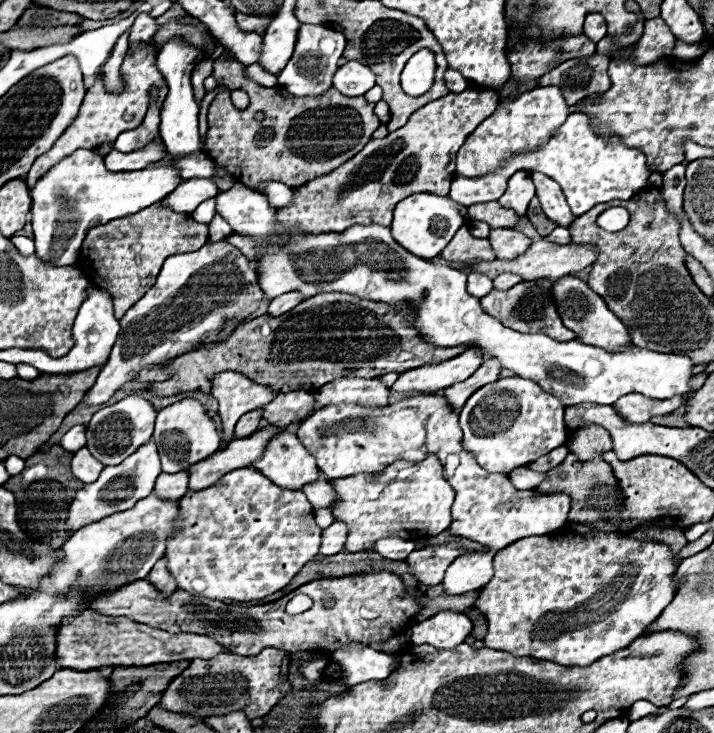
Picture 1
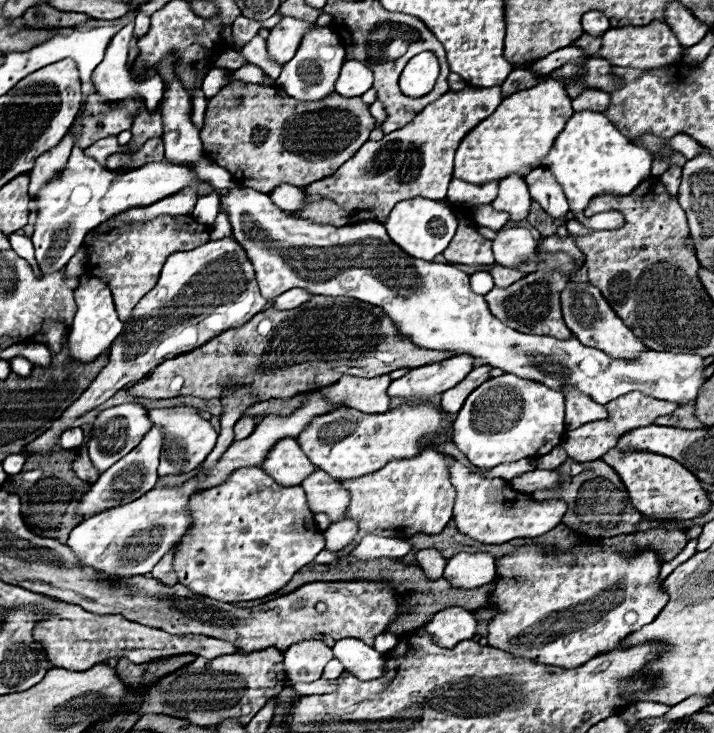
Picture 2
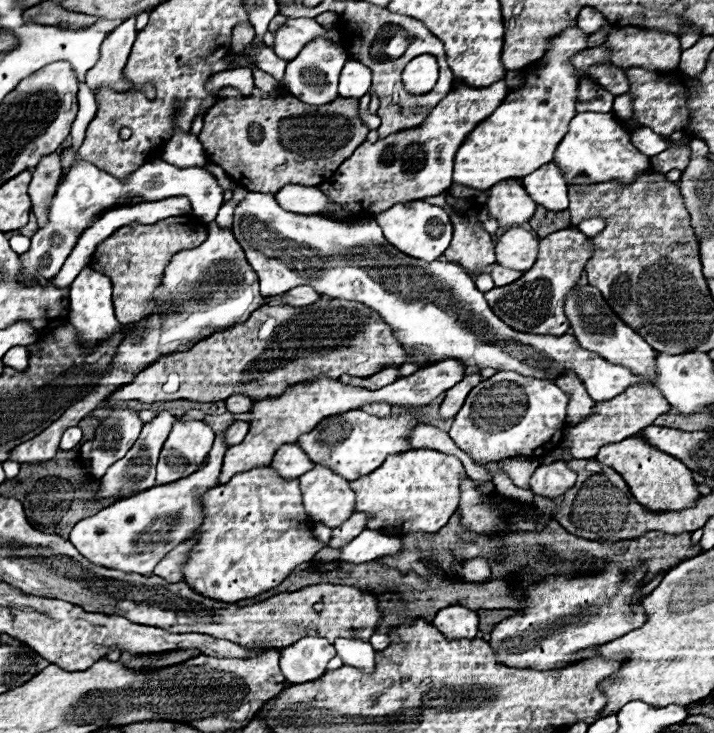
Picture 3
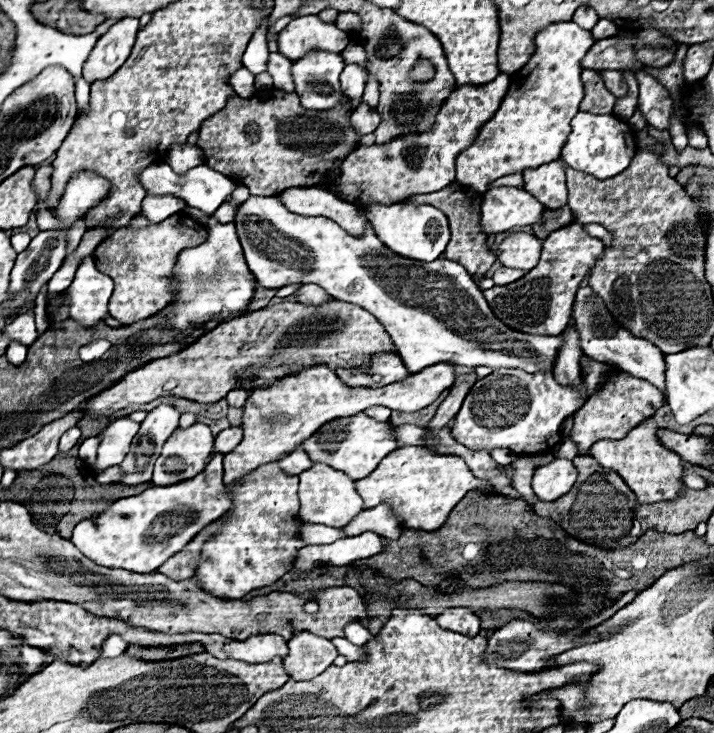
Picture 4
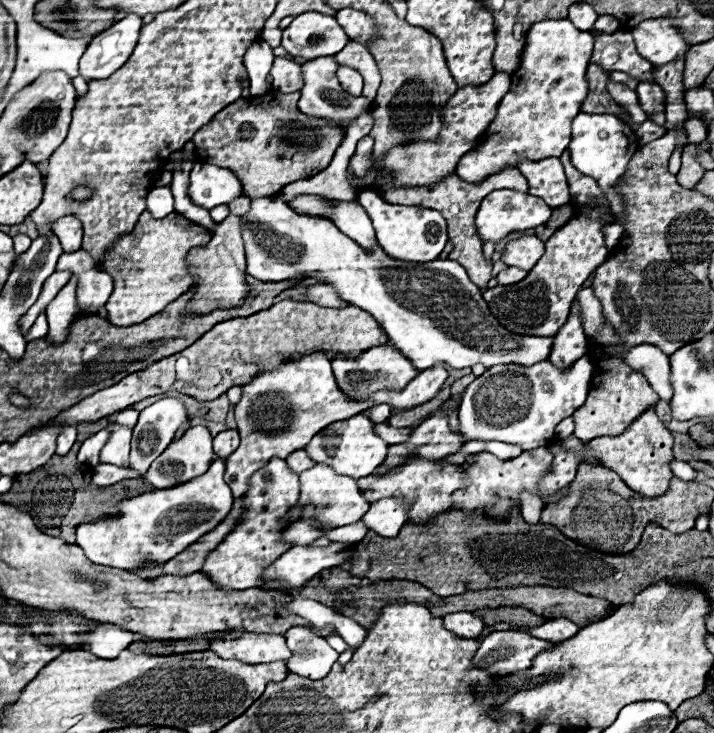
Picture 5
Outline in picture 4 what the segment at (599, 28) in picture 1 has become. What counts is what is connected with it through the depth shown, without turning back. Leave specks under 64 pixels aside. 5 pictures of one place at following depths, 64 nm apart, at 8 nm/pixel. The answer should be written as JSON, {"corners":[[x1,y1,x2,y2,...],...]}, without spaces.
{"corners":[[580,6,576,8,574,16,572,16,572,22,576,22,580,28,584,30,592,30,596,26,596,22,600,20,600,16,594,12,594,8,590,6]]}

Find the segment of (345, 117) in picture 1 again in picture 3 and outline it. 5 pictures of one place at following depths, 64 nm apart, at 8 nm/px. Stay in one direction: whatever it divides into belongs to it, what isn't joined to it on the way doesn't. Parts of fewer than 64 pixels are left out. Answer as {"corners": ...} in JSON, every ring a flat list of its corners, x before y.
{"corners":[[230,86,222,90,222,96,224,100,216,104,218,108,212,108,212,112,204,116,204,128,198,140,206,150,208,162,220,166,234,184,250,192,276,194,286,184,316,186,332,176,332,172,336,172,336,168,348,156,352,156,352,152,366,140,368,134,368,128,358,118,358,100,340,98,324,108,312,108,284,88,276,88,272,92,262,92,256,88,250,96,242,96]]}

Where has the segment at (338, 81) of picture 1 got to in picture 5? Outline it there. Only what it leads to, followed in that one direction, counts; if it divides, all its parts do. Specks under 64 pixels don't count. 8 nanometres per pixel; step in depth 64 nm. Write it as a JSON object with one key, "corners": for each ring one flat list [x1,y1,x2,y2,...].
{"corners":[[340,66,340,68,336,70,336,76,338,76,342,88,344,88,348,94,352,94,352,96,360,96,360,94,362,94,362,76,360,76,358,70,348,68,348,66]]}

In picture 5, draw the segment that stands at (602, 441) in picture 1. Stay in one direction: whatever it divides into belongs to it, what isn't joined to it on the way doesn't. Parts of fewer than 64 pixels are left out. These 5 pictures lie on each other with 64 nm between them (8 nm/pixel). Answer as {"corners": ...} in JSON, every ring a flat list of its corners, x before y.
{"corners":[[596,346,588,350,592,364,594,364,592,388,588,392,586,402,572,414,576,422,574,436,584,442,598,438,598,436,618,436,620,432,624,432,624,428,628,428,628,424,632,424,636,416,640,416,640,412,644,412,644,408,654,406,660,400,656,392,652,390,652,386,648,384,648,380,642,376,642,372,632,370,620,358,620,354,604,356,604,352,598,352,598,350,600,348]]}

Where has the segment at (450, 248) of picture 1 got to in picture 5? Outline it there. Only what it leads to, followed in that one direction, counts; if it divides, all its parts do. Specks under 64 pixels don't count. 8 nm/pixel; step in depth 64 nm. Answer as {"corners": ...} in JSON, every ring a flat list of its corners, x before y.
{"corners":[[502,168,500,172,488,176,486,180,482,180,480,184,474,182,464,182,460,180,456,174,444,176,438,184,434,186,414,186,414,188,404,188,394,184,392,174,376,174,376,186,378,192,382,194,382,198,390,204,402,204,402,206,420,206,420,208,432,208,438,210,448,226,448,236,454,244,454,250,450,252,450,260,462,264,470,276,470,280,480,288,486,290,488,288,488,280,492,278,492,262,484,260,482,254,482,244,476,236,476,226,474,226,474,212,480,206,482,198,488,196,492,190,500,190,500,188,510,188,510,190,518,190,518,192,528,192,528,184,524,180,524,176,520,176,518,168]]}

